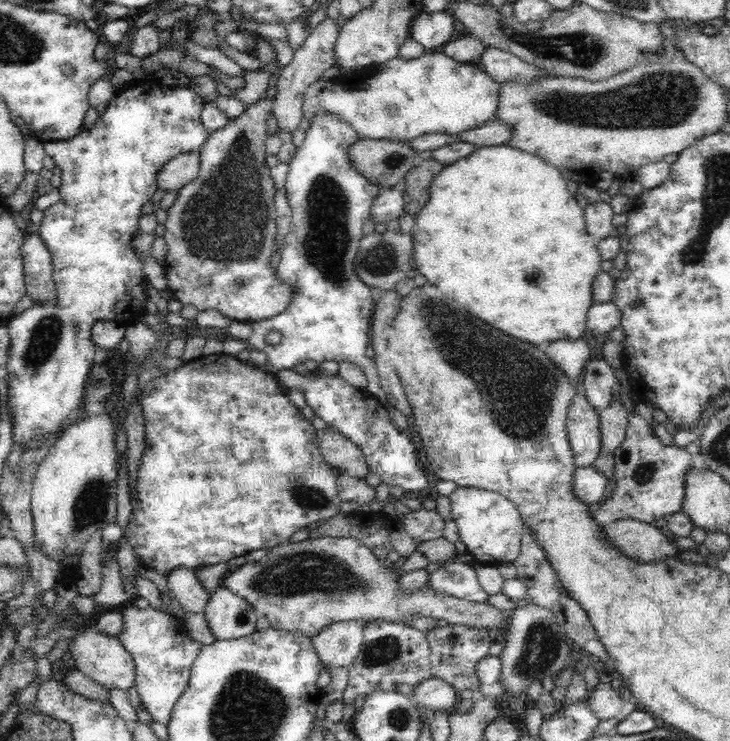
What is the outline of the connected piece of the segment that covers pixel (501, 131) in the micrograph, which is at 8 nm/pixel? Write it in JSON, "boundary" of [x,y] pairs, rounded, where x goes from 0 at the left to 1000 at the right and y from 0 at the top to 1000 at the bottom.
{"boundary":[[[674,159],[655,173],[627,179],[627,189],[652,198],[696,196],[701,177],[697,167]]]}

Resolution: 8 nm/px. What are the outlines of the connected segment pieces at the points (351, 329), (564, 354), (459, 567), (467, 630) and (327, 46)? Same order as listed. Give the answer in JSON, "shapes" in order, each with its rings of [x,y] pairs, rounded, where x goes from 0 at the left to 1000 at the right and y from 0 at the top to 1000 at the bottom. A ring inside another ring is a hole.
{"shapes":[[[[433,151],[412,200],[396,221],[390,243],[390,263],[400,282],[397,310],[386,329],[386,341],[379,344],[379,367],[382,378],[403,383],[404,393],[399,409],[389,421],[366,430],[342,435],[345,448],[340,457],[342,471],[359,472],[381,501],[400,498],[405,491],[419,486],[444,489],[482,489],[495,495],[501,506],[503,526],[515,540],[532,548],[529,530],[519,517],[518,503],[511,483],[501,480],[501,470],[507,466],[507,445],[514,408],[508,390],[492,377],[486,367],[486,348],[492,339],[496,305],[508,290],[508,278],[519,263],[521,251],[510,248],[496,232],[490,232],[482,221],[481,200],[490,192],[492,184],[474,162],[466,162],[453,151]],[[378,447],[386,449],[384,464],[373,467],[364,462],[364,451]]],[[[767,457],[752,462],[742,471],[789,521],[790,510],[800,503],[801,491],[808,483],[808,471],[803,460]]],[[[636,758],[611,761],[595,769],[581,789],[644,812],[667,812],[671,804],[660,796],[651,767]]],[[[614,843],[605,848],[597,846],[589,854],[586,866],[590,874],[590,908],[592,914],[601,915],[621,926],[627,934],[640,928],[648,931],[651,942],[660,939],[658,934],[658,919],[651,908],[652,895],[670,884],[674,861],[668,849],[647,846],[640,843]]],[[[447,22],[433,38],[427,38],[419,49],[416,59],[403,69],[400,84],[390,90],[382,92],[382,100],[375,109],[381,126],[375,134],[374,158],[379,165],[381,184],[395,178],[403,181],[411,170],[411,161],[415,158],[414,138],[419,121],[441,104],[441,100],[451,94],[460,85],[460,54],[466,42],[466,32],[460,32],[455,24]]]]}

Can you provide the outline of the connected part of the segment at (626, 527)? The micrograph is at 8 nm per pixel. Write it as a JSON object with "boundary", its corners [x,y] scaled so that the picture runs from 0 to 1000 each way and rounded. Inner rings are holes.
{"boundary":[[[868,700],[840,703],[827,709],[837,734],[855,746],[858,752],[871,757],[907,757],[912,752],[923,752],[929,741],[905,715]]]}

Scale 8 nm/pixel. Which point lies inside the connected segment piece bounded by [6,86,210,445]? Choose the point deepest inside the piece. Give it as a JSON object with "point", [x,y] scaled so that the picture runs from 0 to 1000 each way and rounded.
{"point":[148,232]}

